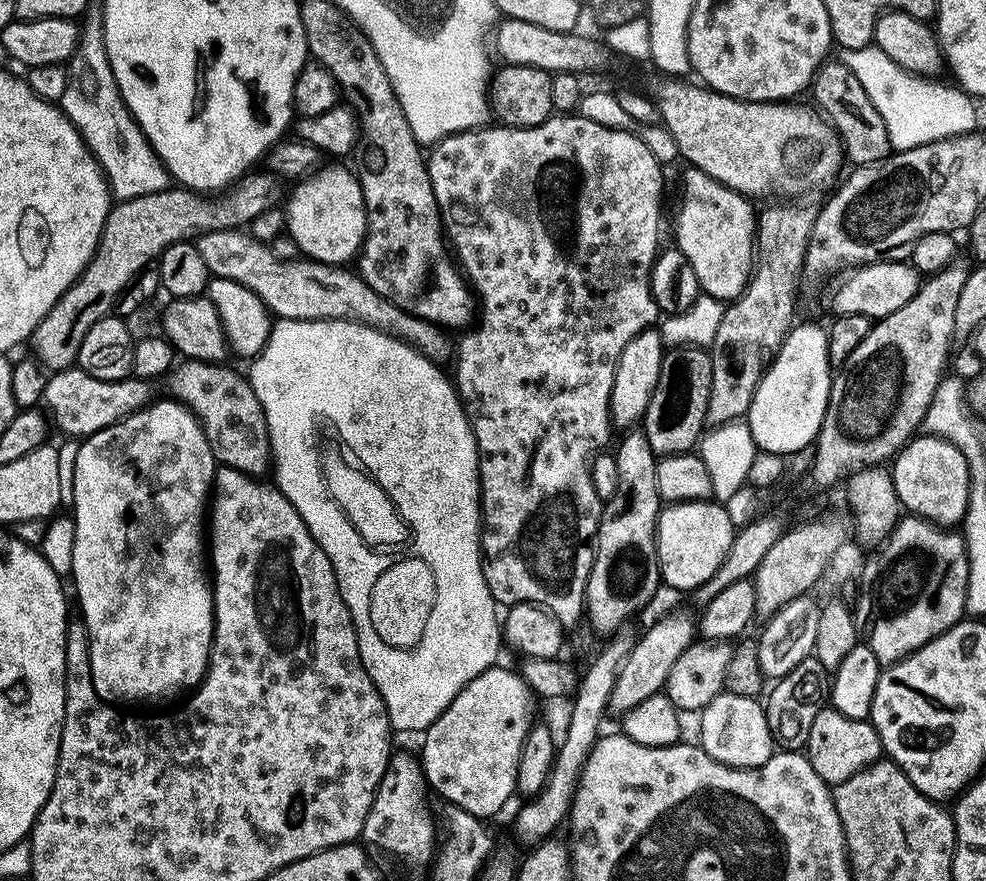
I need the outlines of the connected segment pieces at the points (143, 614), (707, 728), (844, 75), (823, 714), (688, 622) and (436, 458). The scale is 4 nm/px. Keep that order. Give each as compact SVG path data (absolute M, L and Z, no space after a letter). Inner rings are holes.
M171 398L153 399L152 403L140 411L130 414L125 420L111 424L109 428L103 428L87 437L84 444L76 452L76 461L72 464L72 504L76 507L74 519L76 521L76 533L74 534L74 562L72 563L71 583L76 583L76 596L80 599L80 612L84 624L88 628L88 649L90 650L90 666L92 667L92 677L94 678L94 690L99 696L109 702L121 702L120 700L160 700L163 696L176 696L179 692L187 693L195 689L200 681L204 679L204 673L208 671L208 655L212 653L212 629L214 627L214 605L212 602L213 585L210 583L210 572L206 567L206 505L210 500L210 489L214 484L214 477L218 467L214 454L210 450L210 442L202 430L200 421L196 415L190 411L185 404Z
M723 691L710 706L699 713L701 748L718 762L731 768L757 768L762 766L774 754L774 741L770 734L770 726L766 722L764 705L757 697L734 694Z
M839 58L829 59L820 65L812 79L811 92L816 99L815 107L840 136L843 153L849 161L853 160L853 165L873 164L890 155L893 147L886 134L886 122L882 122L882 114L874 110L874 102L870 102L870 94L862 90L862 82L854 78L854 74Z
M825 706L814 718L814 727L810 729L810 738L806 745L806 755L810 766L830 786L846 782L858 770L869 768L876 760L881 759L882 749L880 739L876 733L876 727L868 720L846 718L838 709Z
M672 612L661 618L657 624L652 624L633 644L626 662L620 668L618 678L614 682L614 690L610 694L608 712L623 718L638 702L646 702L646 698L661 695L666 678L670 674L674 662L694 642L698 632L698 624L684 612ZM693 635L693 636L692 636Z
M277 319L275 323L271 325L271 332L265 343L264 349L262 349L260 354L251 361L250 365L252 365L252 372L250 371L252 389L254 390L254 394L258 394L258 402L262 402L262 410L266 414L266 426L268 427L268 437L270 438L270 446L272 447L271 467L274 469L274 476L276 472L276 480L274 479L275 487L279 488L280 492L294 506L294 510L298 510L298 514L306 522L306 526L310 530L314 542L318 542L318 546L322 546L326 558L330 558L330 566L334 566L338 590L342 594L342 598L350 610L352 621L356 627L360 657L366 666L366 674L370 674L370 678L374 682L378 694L382 694L382 702L386 706L388 723L392 725L397 733L423 733L438 719L438 717L440 717L442 710L446 710L446 706L450 706L450 702L454 702L456 695L459 694L471 680L478 678L478 674L482 674L486 669L493 667L493 665L497 663L496 655L500 652L500 644L502 648L502 620L498 612L496 616L498 605L490 594L490 590L487 588L486 578L483 577L483 566L481 564L480 451L476 448L476 439L474 438L472 427L468 421L465 405L461 404L460 397L456 394L453 381L449 379L449 377L447 380L447 378L440 373L441 365L439 363L428 360L419 350L413 348L410 344L405 344L403 340L397 340L396 337L390 336L386 332L380 332L376 328L371 328L368 324L357 324L355 320Z

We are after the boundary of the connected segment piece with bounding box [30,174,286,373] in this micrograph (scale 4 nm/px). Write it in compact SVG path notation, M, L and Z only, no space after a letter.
M256 174L242 176L227 194L201 194L183 186L169 186L163 192L113 203L104 223L104 233L86 270L82 270L66 294L54 302L53 308L32 332L30 345L35 358L49 373L73 367L90 326L112 312L118 290L122 290L122 286L126 286L126 282L130 282L138 270L159 261L160 255L178 242L195 241L197 236L210 230L248 226L260 212L279 205L285 199L286 184L281 177L273 174L252 175Z

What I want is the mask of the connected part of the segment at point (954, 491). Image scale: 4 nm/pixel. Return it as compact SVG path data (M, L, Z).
M917 435L895 455L890 471L901 509L941 526L956 526L964 519L970 498L970 470L966 458L950 441L929 435Z

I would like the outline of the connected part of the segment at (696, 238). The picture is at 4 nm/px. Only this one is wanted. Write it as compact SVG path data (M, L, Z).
M691 166L685 169L684 201L676 212L675 247L694 266L703 295L731 302L743 294L754 267L757 209L752 209L749 197L708 177L702 170Z

